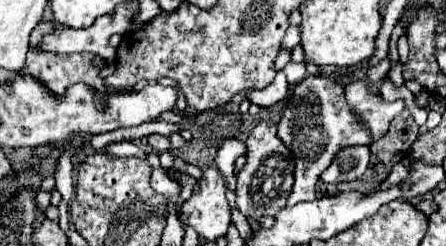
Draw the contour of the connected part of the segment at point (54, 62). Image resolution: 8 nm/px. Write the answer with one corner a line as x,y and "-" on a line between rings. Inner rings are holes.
39,22
35,26
35,30
31,32
31,48
29,48
29,54
27,54
27,64
23,68
23,76
33,76
37,78
39,82
43,82
43,86
53,94
53,96
63,96
65,90
75,84
75,82
83,81
87,85
91,86
97,92
101,92
104,98
109,96
109,93
106,91
103,80
99,78
99,70
91,64
93,60
93,54
43,54
43,52
37,52
35,46
41,42
41,36
55,30
51,22

